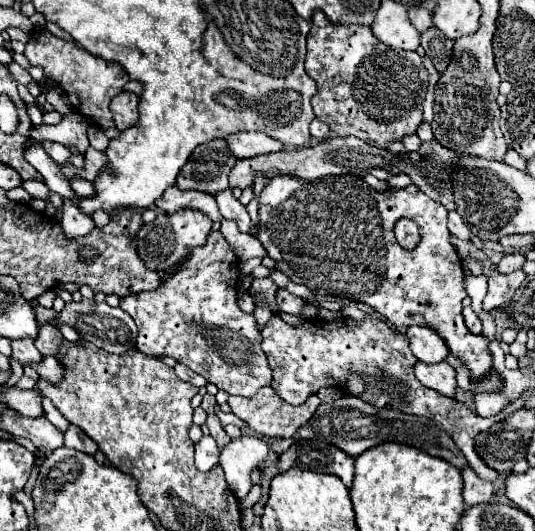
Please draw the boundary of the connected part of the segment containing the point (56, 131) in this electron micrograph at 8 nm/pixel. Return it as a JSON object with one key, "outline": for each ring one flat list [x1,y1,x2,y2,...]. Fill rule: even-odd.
{"outline":[[68,114,62,118,56,126,34,126,30,132,30,138,38,144,42,142,60,142,68,148,76,148,84,152,88,148,88,136,86,136,88,124,82,120,80,114]]}

